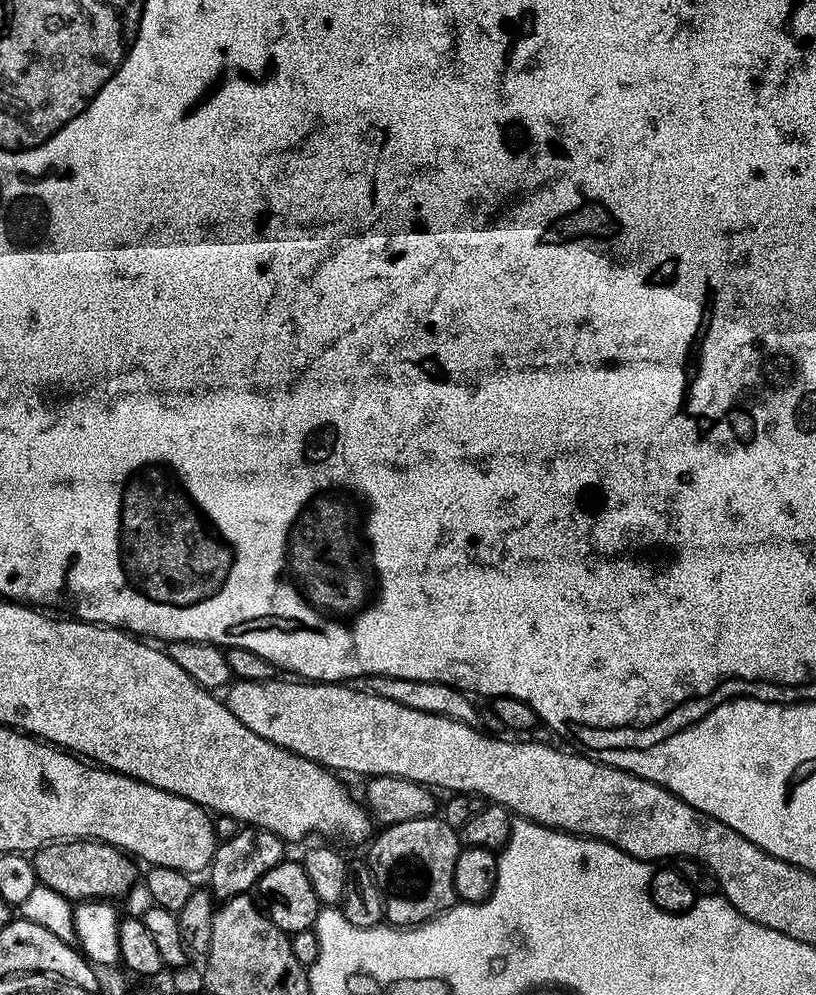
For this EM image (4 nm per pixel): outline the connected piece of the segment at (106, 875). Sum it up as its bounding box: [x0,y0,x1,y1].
[30,838,138,902]

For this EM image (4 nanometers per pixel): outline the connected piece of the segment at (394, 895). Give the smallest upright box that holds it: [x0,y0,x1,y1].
[366,816,462,928]

